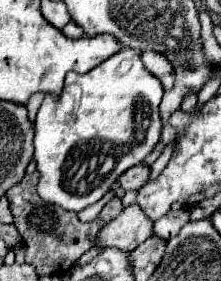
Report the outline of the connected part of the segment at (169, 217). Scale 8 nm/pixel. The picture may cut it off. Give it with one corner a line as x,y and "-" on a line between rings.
179,209
179,211
169,211
165,217
161,217
159,221
155,221
155,235
163,241
171,239
173,235
177,235
181,231
181,227
189,223
189,215
185,209

